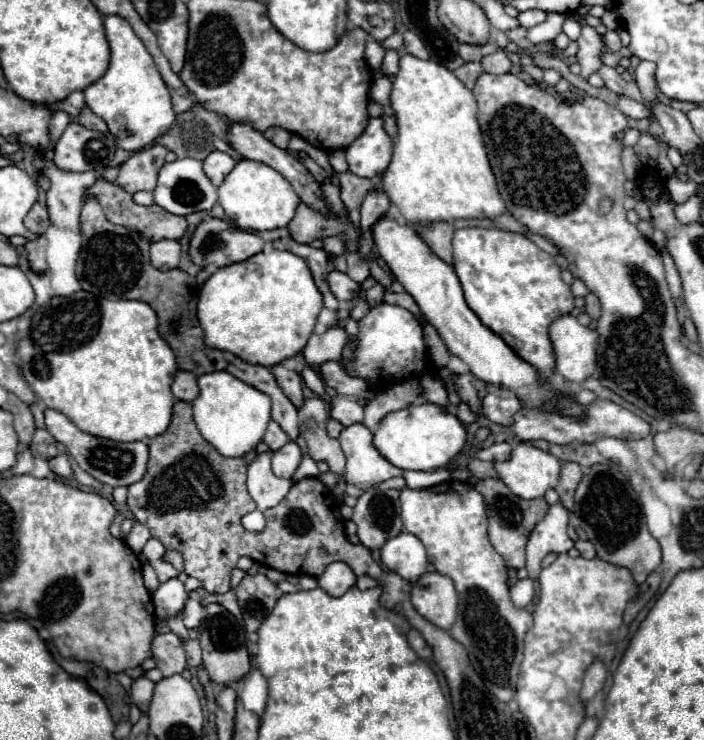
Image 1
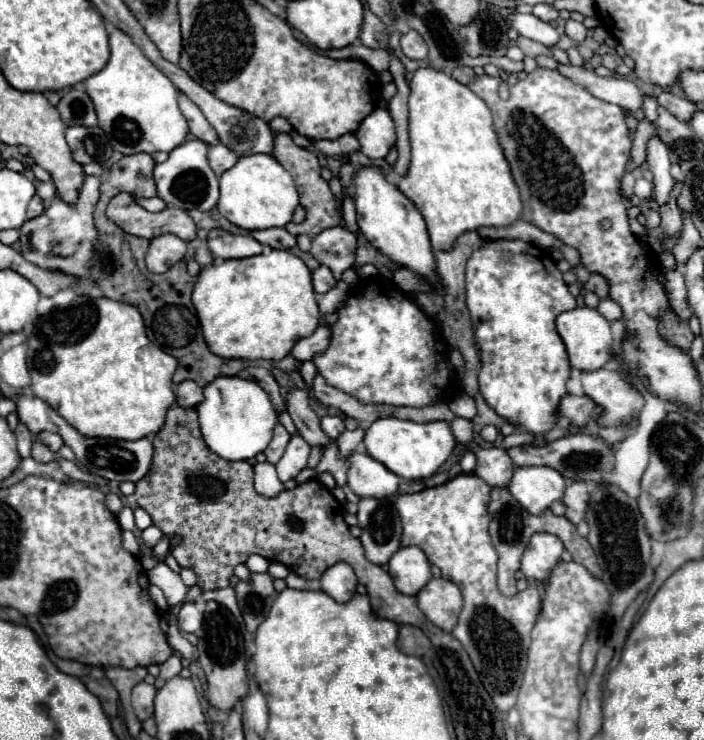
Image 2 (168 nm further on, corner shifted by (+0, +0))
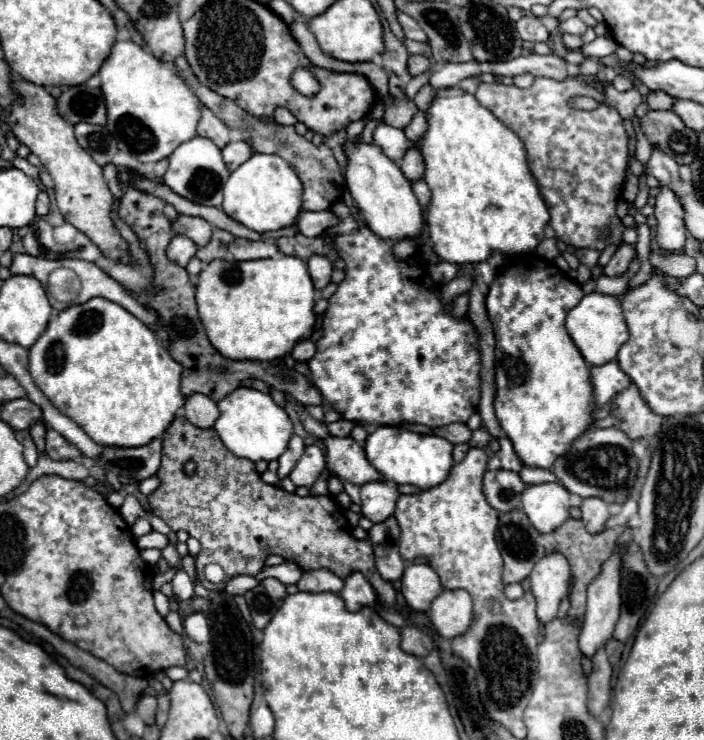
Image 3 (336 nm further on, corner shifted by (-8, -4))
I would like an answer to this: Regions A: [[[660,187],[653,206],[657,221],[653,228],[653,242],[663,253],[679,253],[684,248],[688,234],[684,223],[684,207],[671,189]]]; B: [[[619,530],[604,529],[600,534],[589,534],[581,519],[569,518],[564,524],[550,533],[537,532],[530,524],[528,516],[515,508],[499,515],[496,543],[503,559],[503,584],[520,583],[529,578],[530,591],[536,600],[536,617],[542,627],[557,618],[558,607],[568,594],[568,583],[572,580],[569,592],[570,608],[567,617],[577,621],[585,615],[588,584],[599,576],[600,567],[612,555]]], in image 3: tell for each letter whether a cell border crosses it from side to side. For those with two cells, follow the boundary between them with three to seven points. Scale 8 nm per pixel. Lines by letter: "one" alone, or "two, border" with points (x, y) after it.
A: one
B: two, border (529, 577), (533, 566), (544, 555), (555, 551), (567, 560), (571, 579)

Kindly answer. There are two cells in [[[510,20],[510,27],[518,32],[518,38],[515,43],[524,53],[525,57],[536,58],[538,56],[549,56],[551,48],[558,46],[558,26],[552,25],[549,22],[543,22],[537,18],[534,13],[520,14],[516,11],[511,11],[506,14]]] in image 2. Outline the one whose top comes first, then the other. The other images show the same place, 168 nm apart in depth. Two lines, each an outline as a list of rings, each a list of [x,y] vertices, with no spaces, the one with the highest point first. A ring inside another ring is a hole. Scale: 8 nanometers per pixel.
[[[511,11],[506,14],[508,20],[510,20],[510,27],[514,28],[518,32],[519,36],[534,40],[534,42],[540,42],[546,47],[558,46],[558,32],[556,29],[558,26],[552,25],[549,22],[543,22],[540,18],[537,18],[534,13],[532,14],[520,14],[516,11]]]
[[[518,35],[518,38],[513,43],[521,48],[525,57],[536,58],[545,55],[552,58],[552,54],[550,53],[551,47],[546,47],[544,44],[540,44],[540,42],[534,42],[534,40]]]

